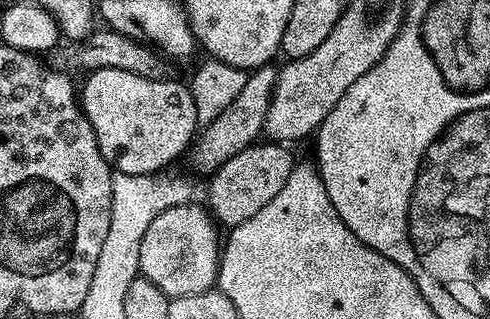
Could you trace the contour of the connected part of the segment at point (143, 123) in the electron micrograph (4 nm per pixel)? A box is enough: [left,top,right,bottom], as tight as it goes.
[79,69,199,176]

